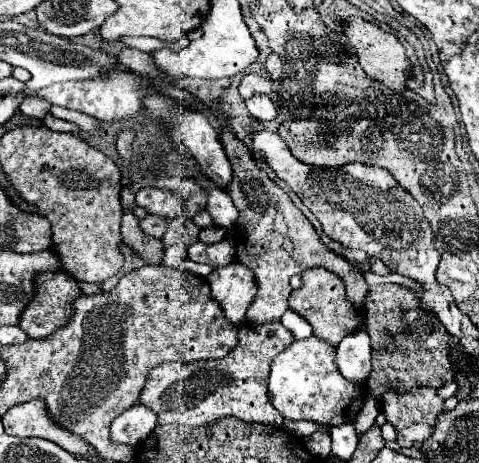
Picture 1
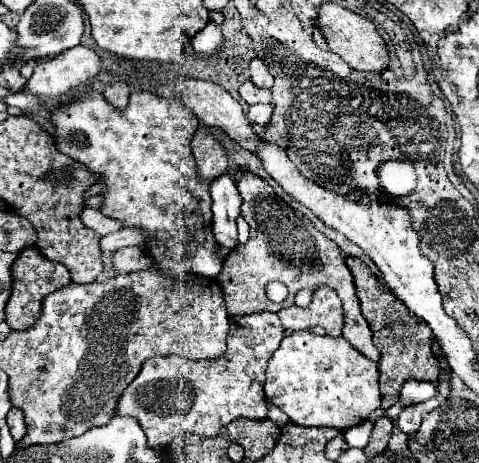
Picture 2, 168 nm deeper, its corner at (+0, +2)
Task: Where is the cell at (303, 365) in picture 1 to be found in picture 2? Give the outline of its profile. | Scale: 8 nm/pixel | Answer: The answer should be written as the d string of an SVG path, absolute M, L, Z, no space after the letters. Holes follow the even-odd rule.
M293 332L281 340L281 346L275 350L273 358L269 360L267 380L265 380L265 396L269 402L279 406L291 422L299 426L325 426L337 428L339 432L363 422L369 418L373 410L381 406L379 396L379 370L377 362L363 356L355 350L343 336L315 336L311 332Z

